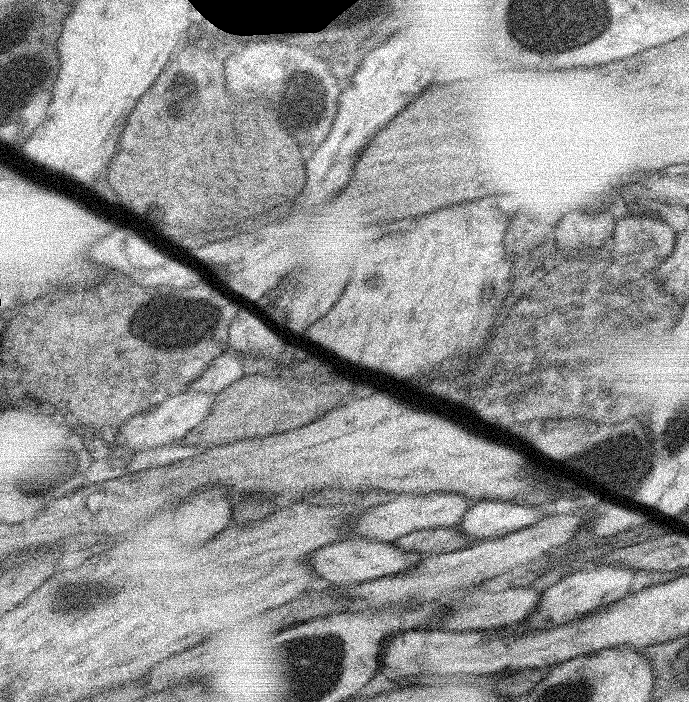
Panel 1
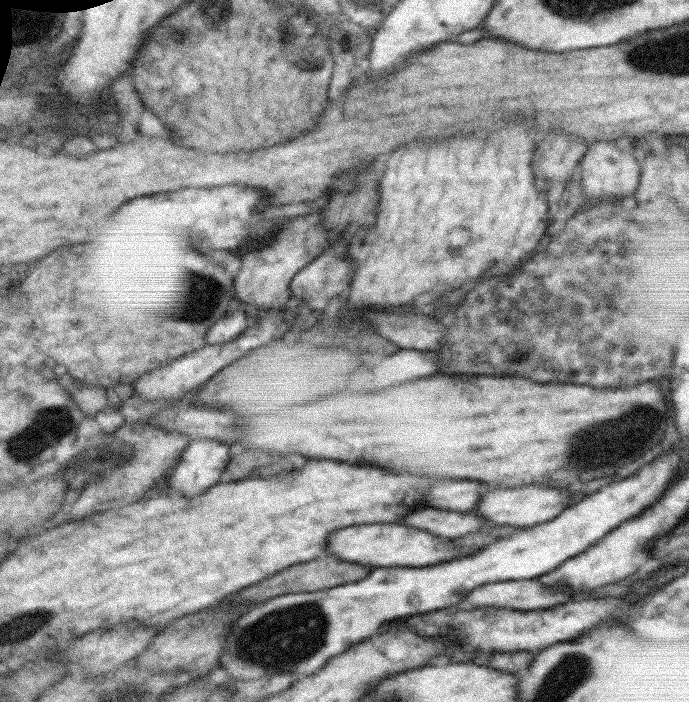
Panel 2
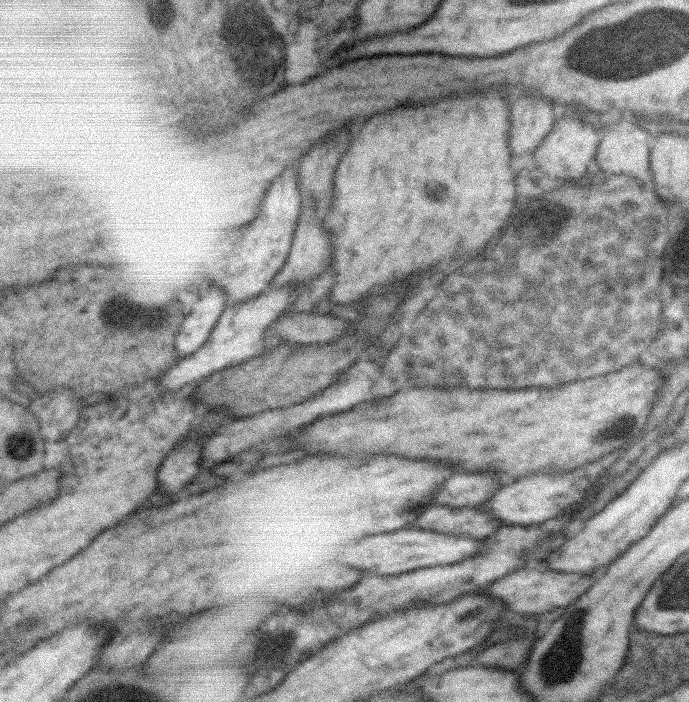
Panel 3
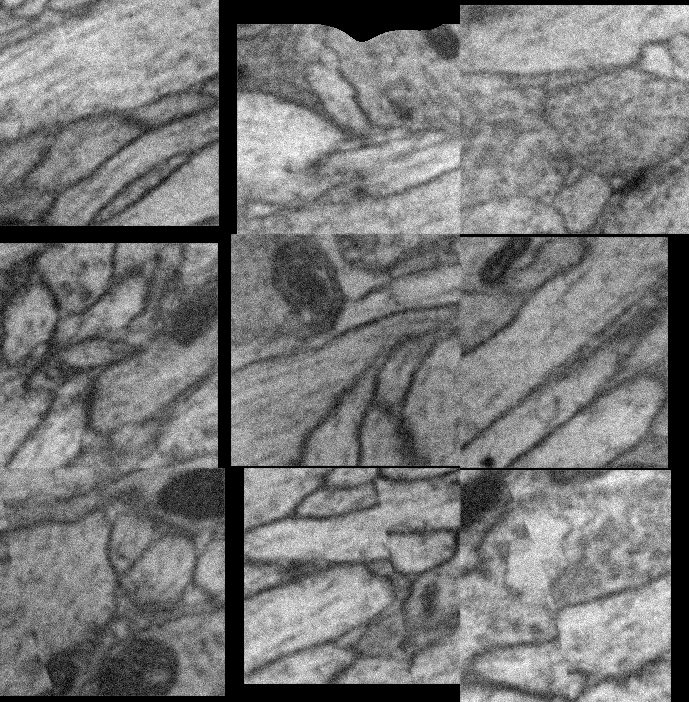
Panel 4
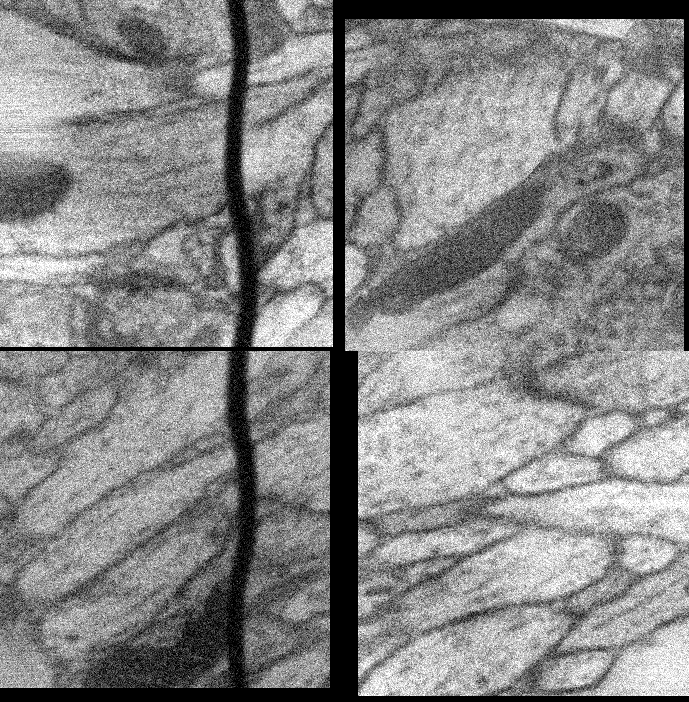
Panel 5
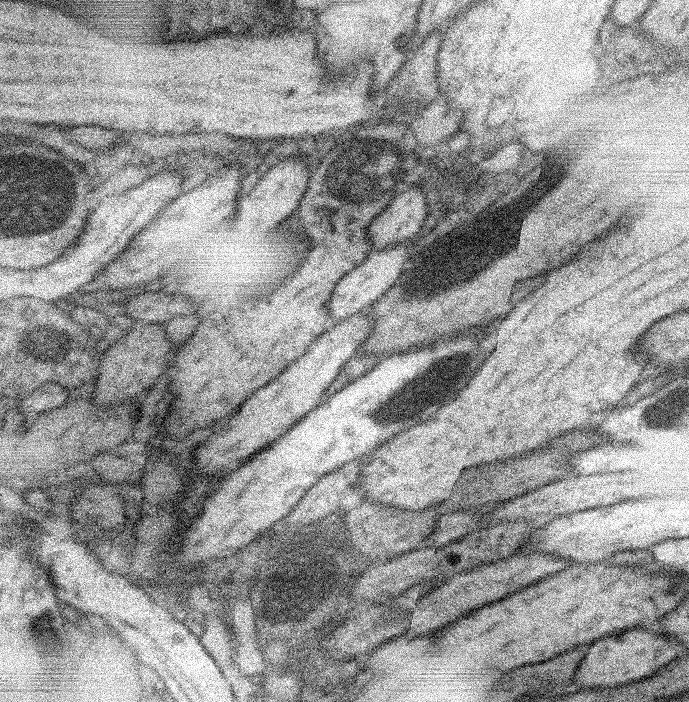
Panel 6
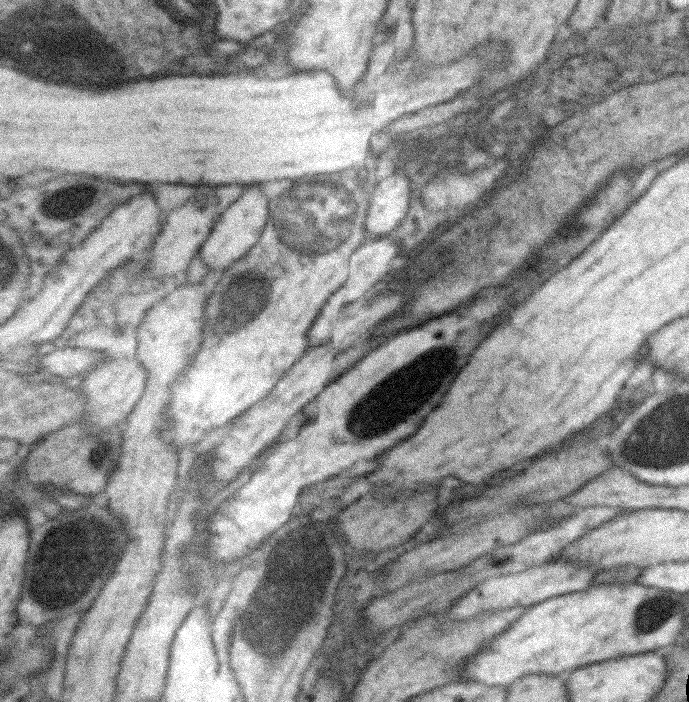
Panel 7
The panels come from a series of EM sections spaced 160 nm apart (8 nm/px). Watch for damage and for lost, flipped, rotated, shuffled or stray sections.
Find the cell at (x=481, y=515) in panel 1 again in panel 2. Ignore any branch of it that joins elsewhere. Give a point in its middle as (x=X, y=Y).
(x=533, y=505)

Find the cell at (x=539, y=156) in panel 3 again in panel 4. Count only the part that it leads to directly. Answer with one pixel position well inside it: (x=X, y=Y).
(x=160, y=577)

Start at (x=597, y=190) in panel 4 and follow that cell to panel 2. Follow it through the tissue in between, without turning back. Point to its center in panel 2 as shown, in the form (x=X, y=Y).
(x=94, y=400)

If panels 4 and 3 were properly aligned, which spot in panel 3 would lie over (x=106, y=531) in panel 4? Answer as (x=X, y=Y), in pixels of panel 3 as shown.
(x=519, y=84)

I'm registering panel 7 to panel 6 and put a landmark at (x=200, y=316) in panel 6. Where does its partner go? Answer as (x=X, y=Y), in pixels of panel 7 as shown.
(x=158, y=367)

